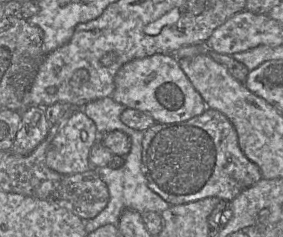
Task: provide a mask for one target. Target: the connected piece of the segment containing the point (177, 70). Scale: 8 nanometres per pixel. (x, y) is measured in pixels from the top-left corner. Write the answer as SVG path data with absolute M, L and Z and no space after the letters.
M156 53L125 63L115 75L112 98L127 108L140 110L156 122L164 124L187 121L208 108L172 54Z

